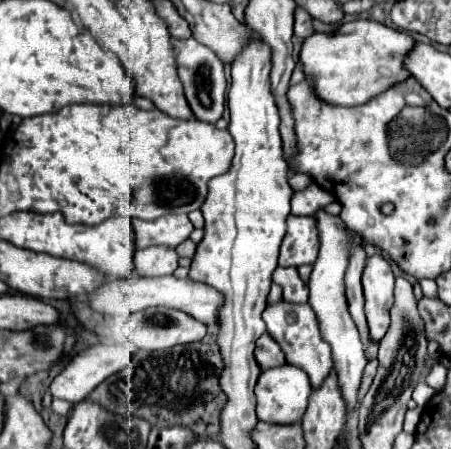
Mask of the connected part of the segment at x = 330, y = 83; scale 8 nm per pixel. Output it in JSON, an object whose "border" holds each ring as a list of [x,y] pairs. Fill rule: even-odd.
{"border":[[[355,19],[343,23],[331,33],[315,33],[303,41],[301,61],[305,75],[313,79],[315,93],[333,105],[355,107],[375,99],[387,89],[411,77],[405,69],[405,57],[413,51],[415,39],[409,33],[395,31],[377,21]]]}

